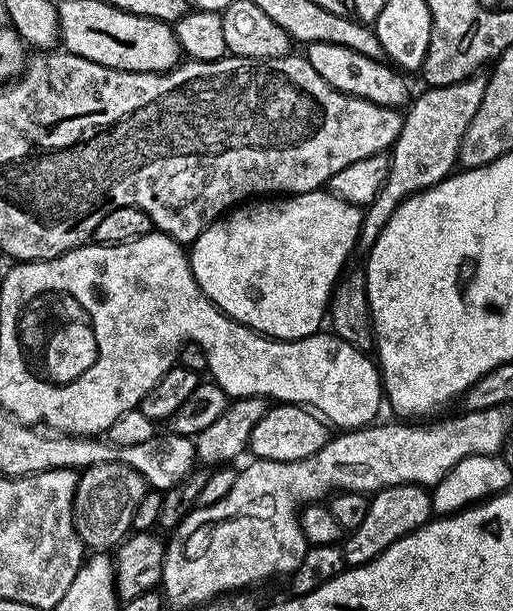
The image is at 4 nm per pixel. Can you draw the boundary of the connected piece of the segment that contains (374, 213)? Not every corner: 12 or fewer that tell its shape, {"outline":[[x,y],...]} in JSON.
{"outline":[[486,78],[427,87],[406,108],[387,184],[366,208],[375,242],[408,197],[456,170]]}

